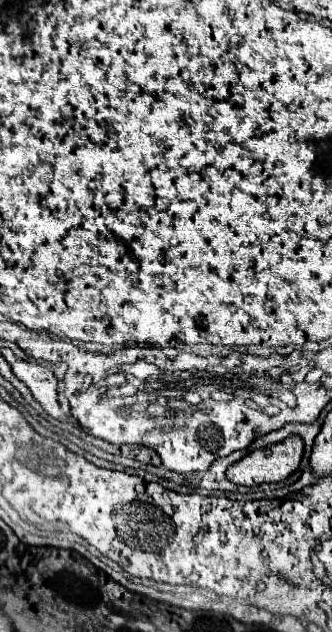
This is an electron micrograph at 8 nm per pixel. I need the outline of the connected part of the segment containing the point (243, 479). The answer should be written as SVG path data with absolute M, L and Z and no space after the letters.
M298 435L288 437L282 443L256 449L228 467L226 477L236 485L262 485L288 479L302 461L304 445Z

